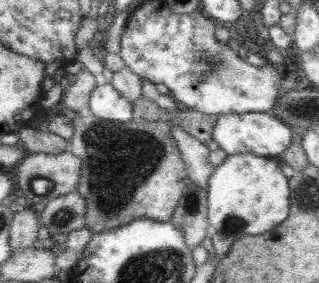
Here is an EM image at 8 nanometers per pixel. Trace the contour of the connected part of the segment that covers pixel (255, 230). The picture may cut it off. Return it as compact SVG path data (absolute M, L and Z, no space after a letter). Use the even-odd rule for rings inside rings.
M251 153L227 155L207 179L207 223L211 231L224 237L242 237L242 235L260 235L270 231L274 225L282 223L289 211L289 186L281 173L279 160Z

